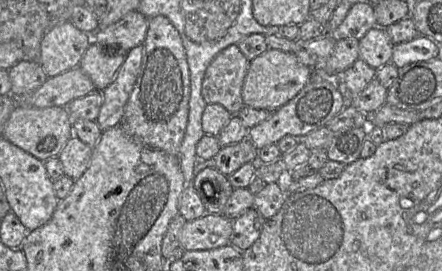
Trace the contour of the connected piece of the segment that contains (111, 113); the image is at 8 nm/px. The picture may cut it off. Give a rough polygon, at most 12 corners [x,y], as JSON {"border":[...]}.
{"border":[[142,45],[126,52],[102,91],[101,131],[120,124],[139,74]]}

